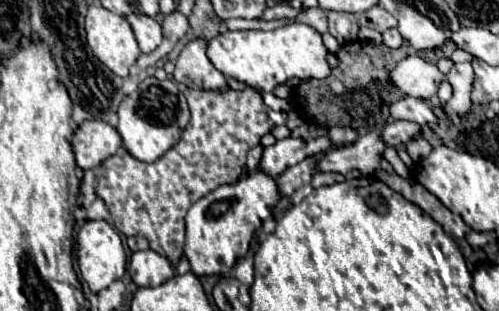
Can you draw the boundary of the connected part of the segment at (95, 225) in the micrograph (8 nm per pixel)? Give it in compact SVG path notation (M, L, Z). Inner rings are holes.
M104 219L86 221L78 231L78 265L84 281L90 285L94 293L106 289L112 281L120 279L126 271L126 253L120 241L118 231Z

